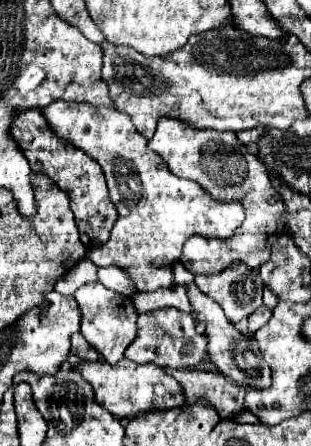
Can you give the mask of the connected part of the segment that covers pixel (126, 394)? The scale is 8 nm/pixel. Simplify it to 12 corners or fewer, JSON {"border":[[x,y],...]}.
{"border":[[122,358],[74,370],[116,418],[180,408],[178,380]]}

